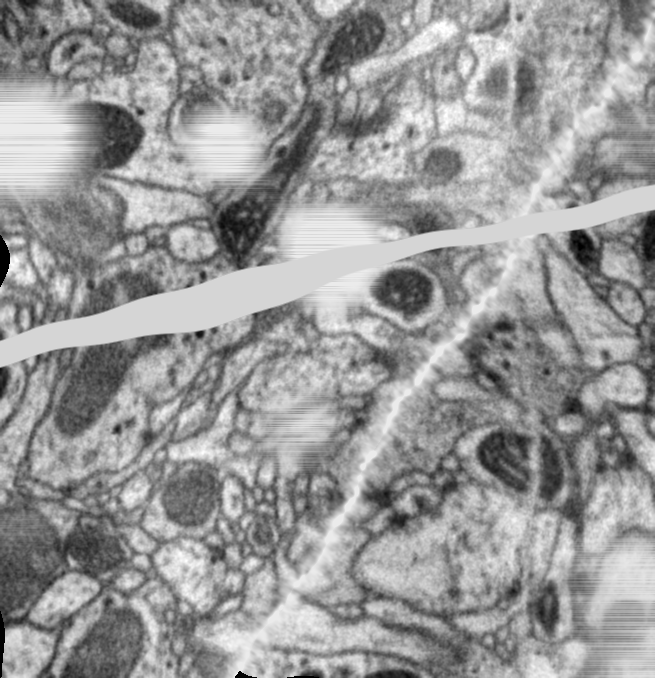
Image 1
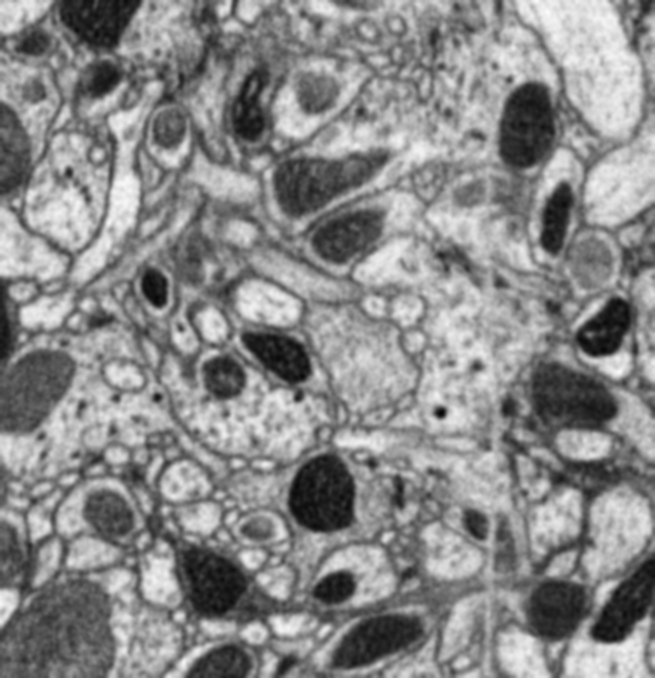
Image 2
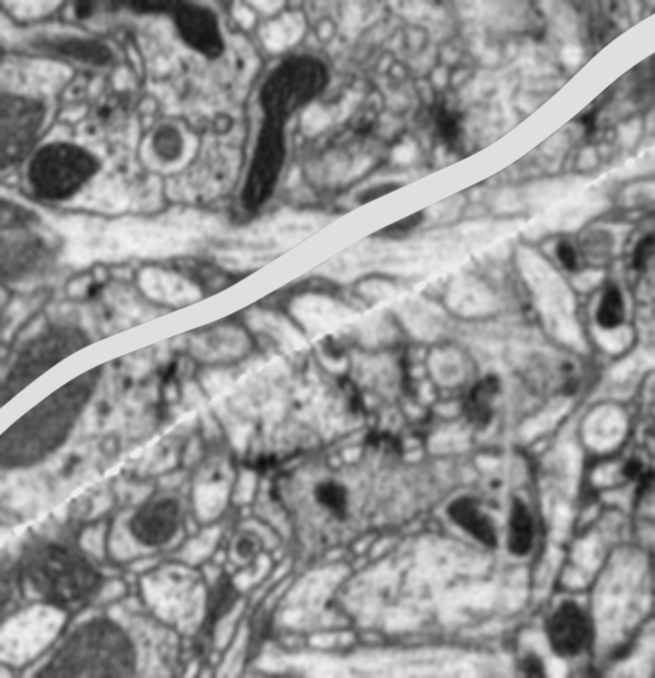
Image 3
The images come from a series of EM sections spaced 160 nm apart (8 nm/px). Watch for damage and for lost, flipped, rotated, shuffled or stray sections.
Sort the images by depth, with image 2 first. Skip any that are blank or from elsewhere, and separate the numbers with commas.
2, 3, 1

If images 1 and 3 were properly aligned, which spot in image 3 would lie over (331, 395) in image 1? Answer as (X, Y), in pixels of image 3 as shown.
(320, 435)

